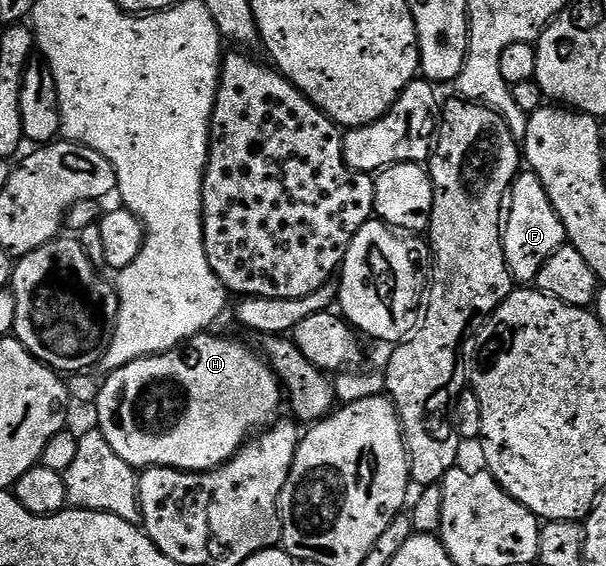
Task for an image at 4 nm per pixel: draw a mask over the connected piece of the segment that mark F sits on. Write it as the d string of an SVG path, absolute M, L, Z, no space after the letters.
M530 169L516 175L509 192L509 210L506 212L503 228L503 252L507 268L511 270L512 280L519 285L534 284L535 278L541 273L541 269L549 261L549 257L553 257L553 253L557 253L557 249L561 249L566 243L565 225L561 221L561 217L557 217L557 213L549 201L549 193L545 193L545 185L541 185L541 177L537 177Z

